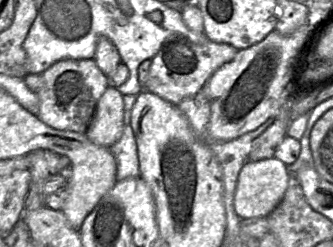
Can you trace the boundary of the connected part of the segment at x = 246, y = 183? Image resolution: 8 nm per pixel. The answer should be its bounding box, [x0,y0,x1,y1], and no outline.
[234,157,288,218]

